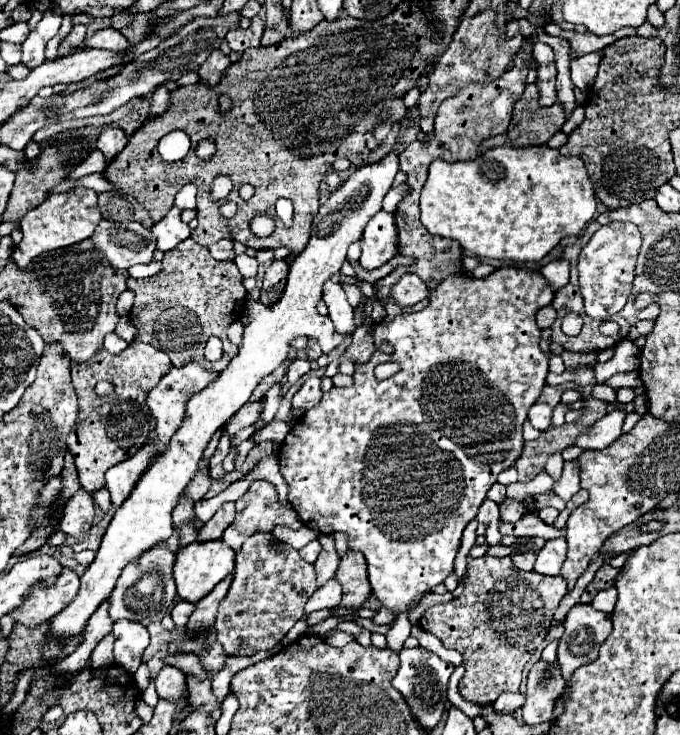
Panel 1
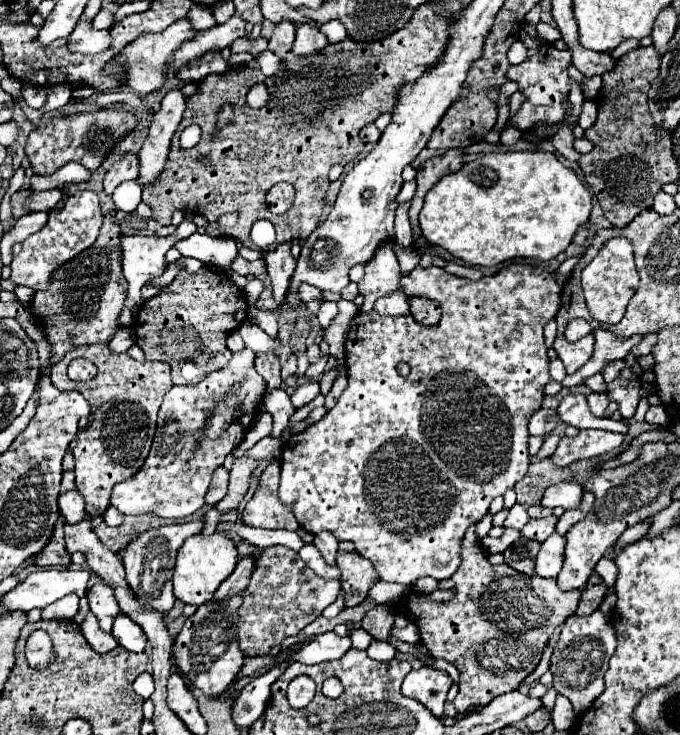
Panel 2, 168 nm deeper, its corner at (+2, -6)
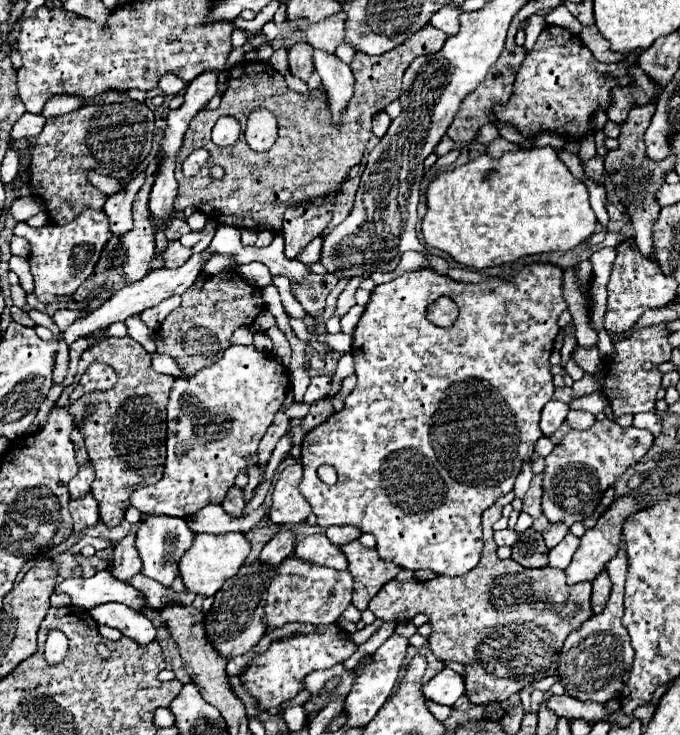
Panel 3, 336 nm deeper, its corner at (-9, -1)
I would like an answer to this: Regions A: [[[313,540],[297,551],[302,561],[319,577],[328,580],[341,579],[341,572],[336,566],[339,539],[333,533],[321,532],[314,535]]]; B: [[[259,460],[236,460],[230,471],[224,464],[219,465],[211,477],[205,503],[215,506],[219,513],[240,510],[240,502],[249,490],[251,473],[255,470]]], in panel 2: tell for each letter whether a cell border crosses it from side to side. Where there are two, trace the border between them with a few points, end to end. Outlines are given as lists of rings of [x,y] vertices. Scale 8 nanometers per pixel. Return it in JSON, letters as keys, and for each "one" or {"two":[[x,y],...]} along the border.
{"A":{"two":[[312,542],[321,557],[328,564],[335,566]]},"B":{"two":[[229,471],[226,492],[214,505]]}}

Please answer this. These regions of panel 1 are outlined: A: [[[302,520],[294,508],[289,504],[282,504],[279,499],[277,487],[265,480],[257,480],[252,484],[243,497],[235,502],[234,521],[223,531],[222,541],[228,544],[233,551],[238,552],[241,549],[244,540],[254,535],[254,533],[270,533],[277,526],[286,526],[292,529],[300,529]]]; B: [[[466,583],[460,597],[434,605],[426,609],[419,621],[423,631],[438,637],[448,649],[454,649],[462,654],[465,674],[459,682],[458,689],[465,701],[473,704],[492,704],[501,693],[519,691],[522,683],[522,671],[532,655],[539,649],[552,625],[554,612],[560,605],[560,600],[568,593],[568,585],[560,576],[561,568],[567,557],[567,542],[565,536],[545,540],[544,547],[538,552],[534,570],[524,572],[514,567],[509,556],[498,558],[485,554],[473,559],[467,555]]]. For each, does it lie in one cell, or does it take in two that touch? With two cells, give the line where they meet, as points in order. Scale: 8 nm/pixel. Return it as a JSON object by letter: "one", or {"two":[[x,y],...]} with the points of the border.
{"A":"one","B":{"two":[[532,570],[541,574],[559,576]]}}

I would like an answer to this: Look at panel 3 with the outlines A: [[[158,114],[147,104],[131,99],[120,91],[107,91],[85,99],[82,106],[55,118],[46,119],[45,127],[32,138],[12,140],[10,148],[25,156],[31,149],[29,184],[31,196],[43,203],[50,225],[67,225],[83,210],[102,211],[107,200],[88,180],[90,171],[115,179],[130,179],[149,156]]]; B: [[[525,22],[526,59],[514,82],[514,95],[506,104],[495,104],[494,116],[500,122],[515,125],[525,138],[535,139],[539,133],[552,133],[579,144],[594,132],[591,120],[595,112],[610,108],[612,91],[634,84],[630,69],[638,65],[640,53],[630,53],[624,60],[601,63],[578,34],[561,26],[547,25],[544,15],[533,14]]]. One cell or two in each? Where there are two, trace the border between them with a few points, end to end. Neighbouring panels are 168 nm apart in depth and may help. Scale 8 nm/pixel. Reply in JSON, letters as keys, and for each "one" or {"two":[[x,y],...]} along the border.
{"A":"one","B":{"two":[[548,25],[538,34],[534,43],[527,50]]}}

